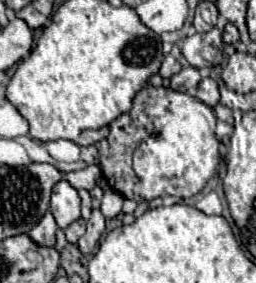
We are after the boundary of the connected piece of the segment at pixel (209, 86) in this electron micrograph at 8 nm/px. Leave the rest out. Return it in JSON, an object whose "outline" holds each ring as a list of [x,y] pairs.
{"outline":[[[202,79],[200,81],[200,85],[198,85],[198,93],[196,93],[196,97],[200,99],[200,101],[204,101],[206,105],[210,105],[210,107],[214,107],[218,101],[220,101],[220,93],[218,93],[218,85],[216,85],[216,81],[212,81],[212,79]]]}

